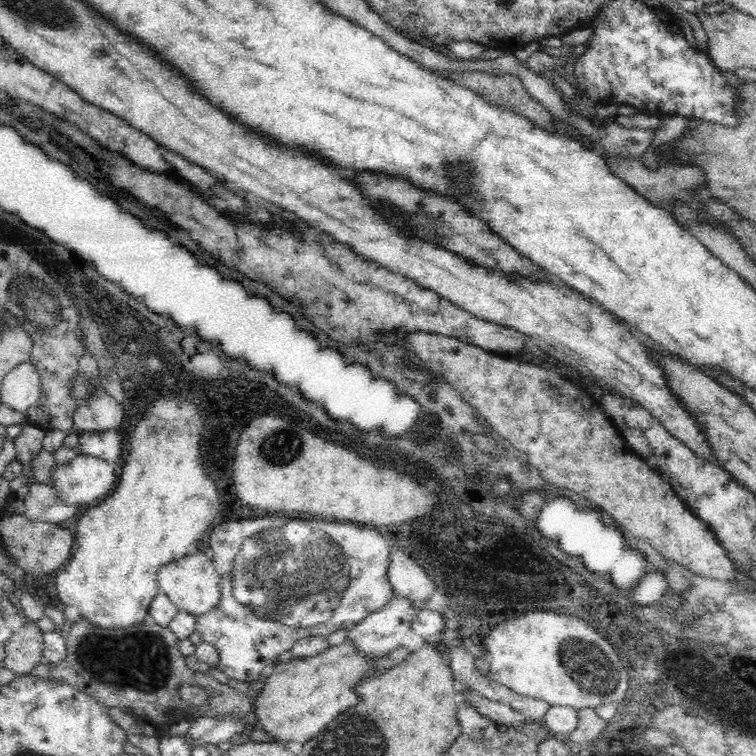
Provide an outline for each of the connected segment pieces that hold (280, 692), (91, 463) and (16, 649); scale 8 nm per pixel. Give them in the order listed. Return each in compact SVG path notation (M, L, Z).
M344 642L340 646L329 646L326 650L318 652L318 656L312 656L312 658L292 657L288 662L271 667L263 678L260 693L253 696L258 722L262 724L262 728L267 734L277 740L306 742L312 736L316 736L322 730L322 726L326 728L340 712L348 710L350 706L354 706L358 702L354 688L362 678L366 678L376 667L388 669L402 665L408 656L410 656L408 648L398 648L382 658L369 658L358 652L350 642Z
M78 454L52 470L52 487L58 499L72 505L86 505L107 496L116 482L116 465L95 456Z
M30 621L13 632L5 644L3 668L15 674L27 675L43 661L43 632Z

